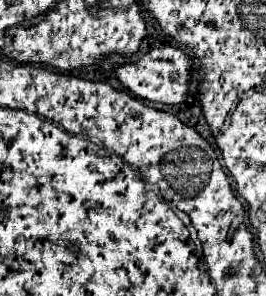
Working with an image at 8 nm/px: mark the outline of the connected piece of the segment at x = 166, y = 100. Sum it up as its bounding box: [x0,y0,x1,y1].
[117,46,193,106]

